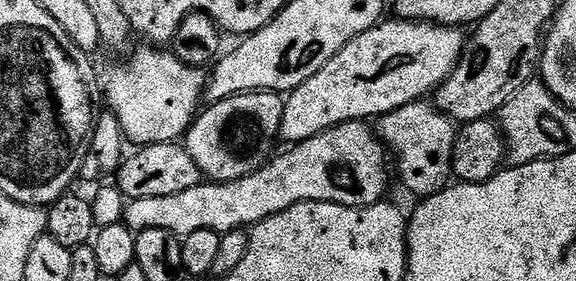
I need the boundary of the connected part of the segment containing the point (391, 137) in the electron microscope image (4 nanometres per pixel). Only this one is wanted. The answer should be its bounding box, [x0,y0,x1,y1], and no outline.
[377,102,456,198]

